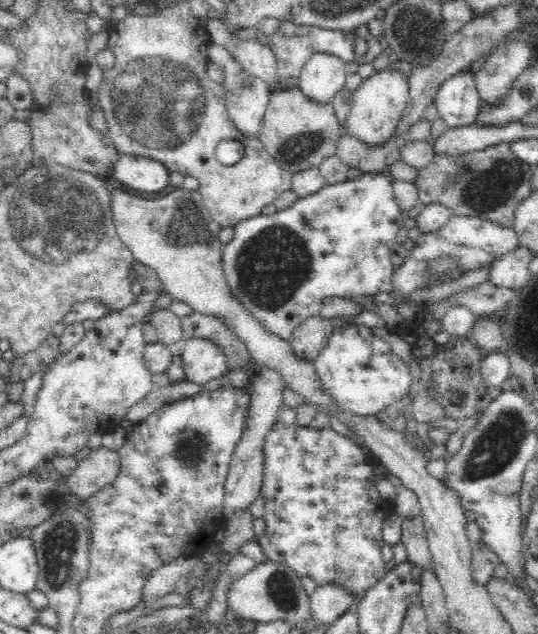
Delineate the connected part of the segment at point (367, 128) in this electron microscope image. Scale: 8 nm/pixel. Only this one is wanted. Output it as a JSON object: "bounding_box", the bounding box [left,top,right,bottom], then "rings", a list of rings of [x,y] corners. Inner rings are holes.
{"bounding_box":[345,67,410,145],"rings":[[[392,67],[375,70],[352,91],[350,114],[345,120],[349,135],[366,144],[383,145],[394,135],[408,102],[410,92],[408,77]]]}

